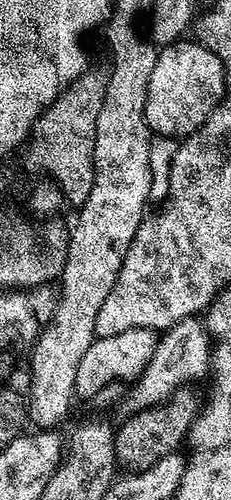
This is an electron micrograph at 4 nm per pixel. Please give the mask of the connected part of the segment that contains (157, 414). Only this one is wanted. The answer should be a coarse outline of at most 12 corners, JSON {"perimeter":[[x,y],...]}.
{"perimeter":[[194,389],[118,424],[116,460],[147,469],[176,453],[201,409]]}

